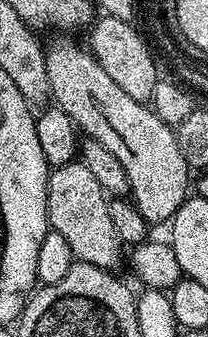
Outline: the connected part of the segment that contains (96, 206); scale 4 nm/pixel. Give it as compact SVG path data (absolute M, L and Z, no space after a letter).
M77 160L55 167L48 175L46 208L51 230L61 234L70 243L70 252L75 261L116 272L123 262L125 265L126 247L118 232L114 232L109 201L109 195L102 188L102 184L98 184L98 179L90 173L90 168L84 166L83 161Z

